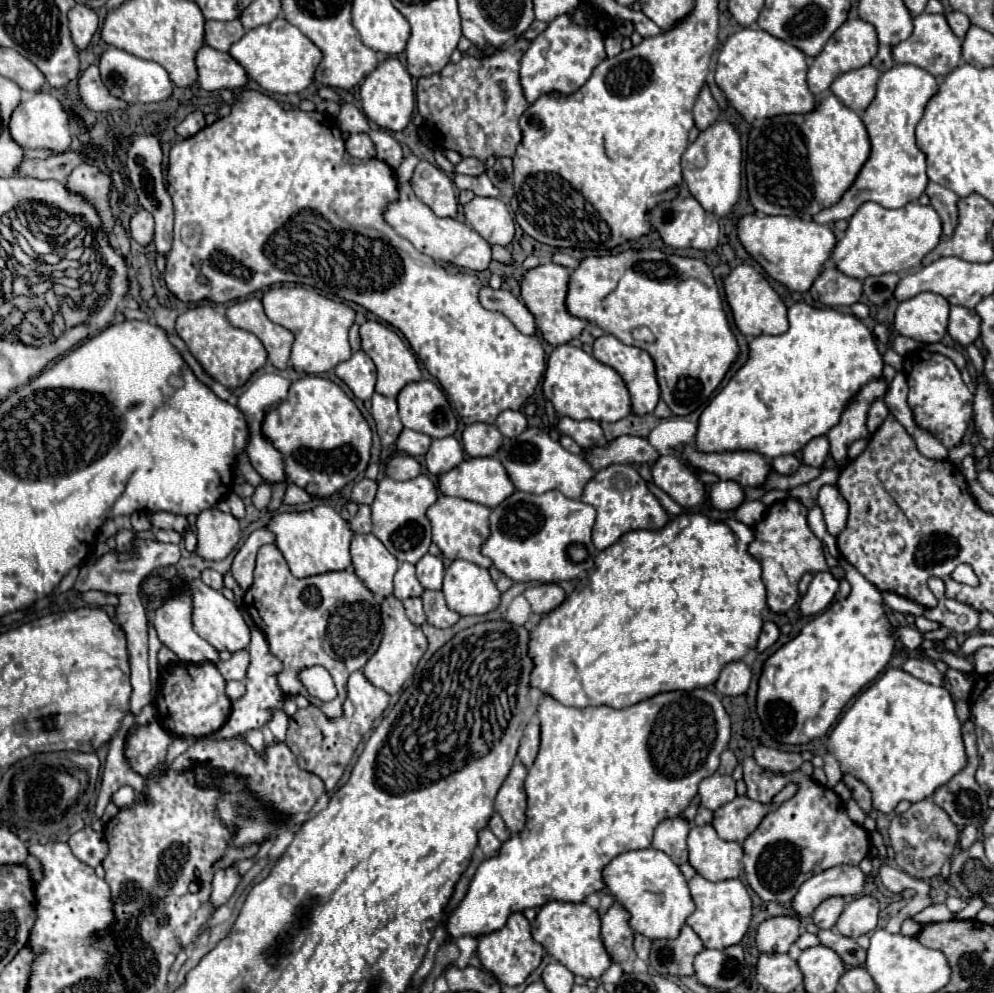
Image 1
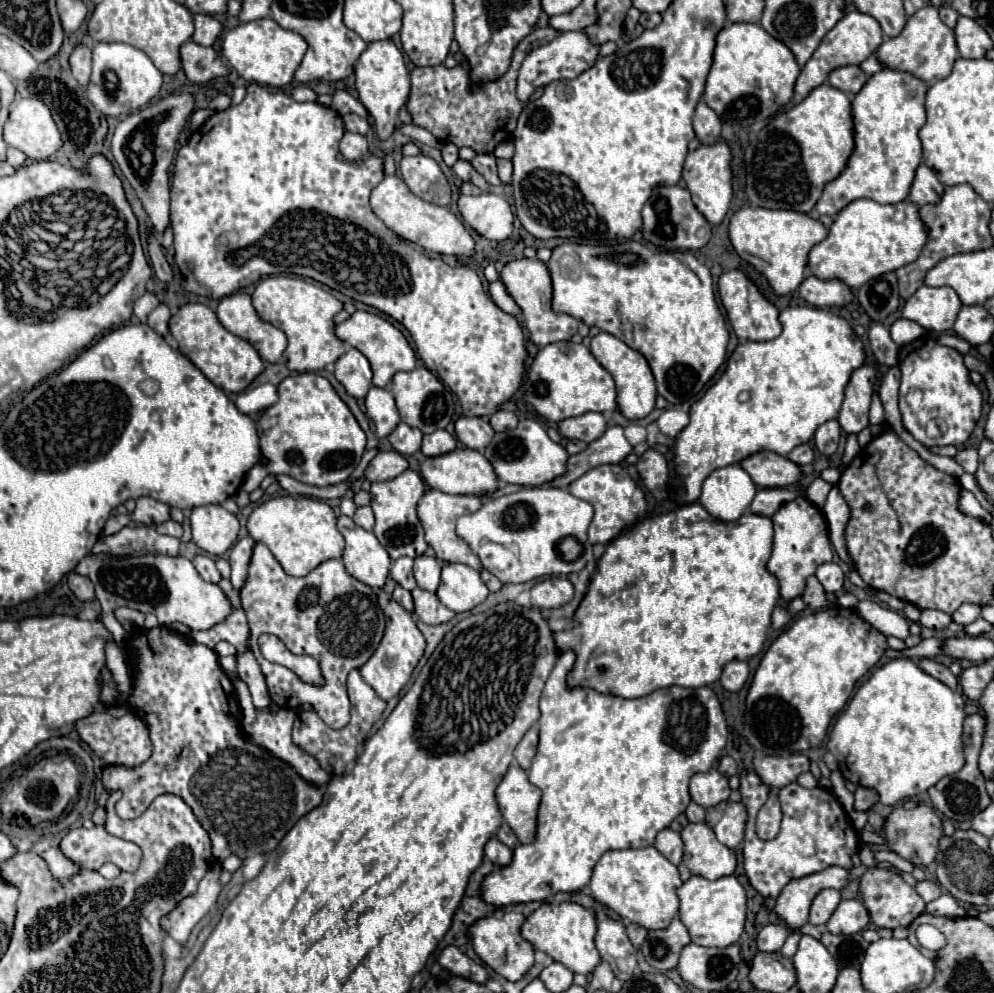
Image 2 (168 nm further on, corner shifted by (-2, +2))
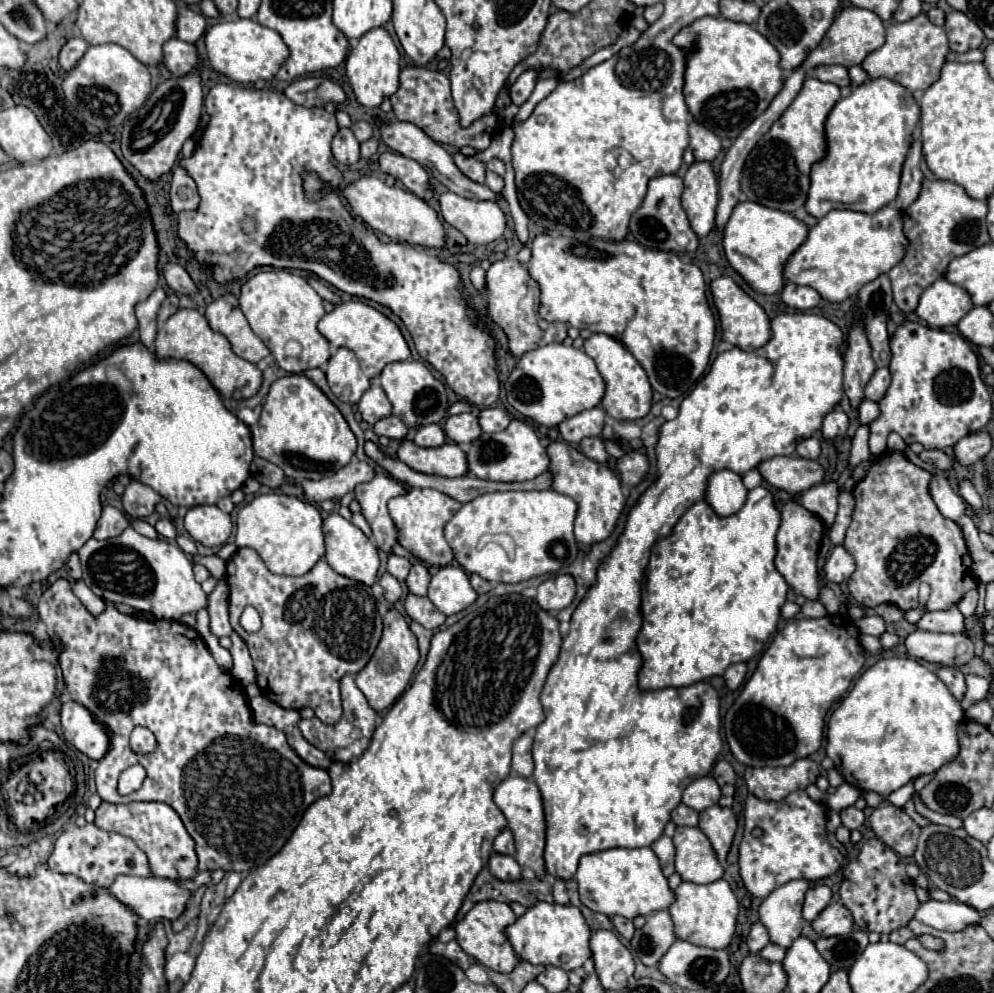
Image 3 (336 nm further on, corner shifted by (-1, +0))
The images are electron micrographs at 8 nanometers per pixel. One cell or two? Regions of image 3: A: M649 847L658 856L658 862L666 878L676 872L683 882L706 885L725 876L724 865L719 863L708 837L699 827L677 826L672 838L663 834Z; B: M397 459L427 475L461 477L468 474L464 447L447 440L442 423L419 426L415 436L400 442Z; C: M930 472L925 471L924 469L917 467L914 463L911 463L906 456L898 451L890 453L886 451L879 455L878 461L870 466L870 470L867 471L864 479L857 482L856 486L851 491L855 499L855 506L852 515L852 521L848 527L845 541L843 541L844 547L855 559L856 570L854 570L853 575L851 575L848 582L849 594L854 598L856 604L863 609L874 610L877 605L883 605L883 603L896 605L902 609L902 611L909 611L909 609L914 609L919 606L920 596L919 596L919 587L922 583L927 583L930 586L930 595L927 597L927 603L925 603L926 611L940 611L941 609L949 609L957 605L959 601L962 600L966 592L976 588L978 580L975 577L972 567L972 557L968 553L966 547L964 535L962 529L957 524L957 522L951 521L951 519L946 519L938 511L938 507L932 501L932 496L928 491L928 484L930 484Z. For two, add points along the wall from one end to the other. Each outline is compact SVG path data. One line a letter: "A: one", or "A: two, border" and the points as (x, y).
A: two, border (671, 838), (674, 848), (675, 871)
B: two, border (410, 438), (420, 446), (438, 446), (448, 441)
C: one

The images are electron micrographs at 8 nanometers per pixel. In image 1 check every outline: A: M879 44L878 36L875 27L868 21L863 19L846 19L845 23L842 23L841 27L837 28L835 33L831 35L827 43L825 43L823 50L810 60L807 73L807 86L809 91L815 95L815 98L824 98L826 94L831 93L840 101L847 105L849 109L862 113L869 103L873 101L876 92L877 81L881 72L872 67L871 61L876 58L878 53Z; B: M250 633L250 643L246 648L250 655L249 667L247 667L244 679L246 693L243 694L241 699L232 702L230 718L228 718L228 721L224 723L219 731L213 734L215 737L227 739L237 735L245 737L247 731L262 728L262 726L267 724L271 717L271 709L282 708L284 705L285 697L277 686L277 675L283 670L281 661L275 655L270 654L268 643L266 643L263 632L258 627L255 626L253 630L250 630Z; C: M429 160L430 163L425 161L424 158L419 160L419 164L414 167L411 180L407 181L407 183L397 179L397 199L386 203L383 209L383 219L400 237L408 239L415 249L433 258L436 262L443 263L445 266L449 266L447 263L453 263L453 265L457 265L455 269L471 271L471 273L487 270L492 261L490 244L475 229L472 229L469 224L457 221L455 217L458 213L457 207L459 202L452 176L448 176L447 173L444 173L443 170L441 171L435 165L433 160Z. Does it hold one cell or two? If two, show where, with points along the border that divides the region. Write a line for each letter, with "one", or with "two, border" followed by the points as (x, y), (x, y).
A: two, border (869, 65), (864, 64), (839, 74), (830, 83), (830, 92)
B: one
C: two, border (409, 181), (412, 192), (436, 214), (454, 218)

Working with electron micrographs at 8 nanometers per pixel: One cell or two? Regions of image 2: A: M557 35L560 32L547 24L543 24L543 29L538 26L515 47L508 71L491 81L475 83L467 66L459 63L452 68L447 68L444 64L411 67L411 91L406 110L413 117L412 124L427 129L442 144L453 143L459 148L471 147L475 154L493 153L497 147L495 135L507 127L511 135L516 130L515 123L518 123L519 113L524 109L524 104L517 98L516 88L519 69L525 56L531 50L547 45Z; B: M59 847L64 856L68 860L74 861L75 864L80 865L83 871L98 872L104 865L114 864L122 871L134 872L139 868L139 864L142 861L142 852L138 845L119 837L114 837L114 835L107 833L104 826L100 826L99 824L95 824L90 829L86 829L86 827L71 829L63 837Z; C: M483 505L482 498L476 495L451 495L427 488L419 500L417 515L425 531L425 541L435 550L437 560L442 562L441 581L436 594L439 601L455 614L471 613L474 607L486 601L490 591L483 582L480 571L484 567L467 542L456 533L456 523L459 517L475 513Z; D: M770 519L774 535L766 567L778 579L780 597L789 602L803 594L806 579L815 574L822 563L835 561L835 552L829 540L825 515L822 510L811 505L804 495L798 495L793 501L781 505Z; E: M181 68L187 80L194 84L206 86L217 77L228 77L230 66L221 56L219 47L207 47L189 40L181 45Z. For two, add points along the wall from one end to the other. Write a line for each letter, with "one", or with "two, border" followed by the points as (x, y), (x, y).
A: one
B: one
C: two, border (443, 563), (462, 562), (479, 571)
D: one
E: one

